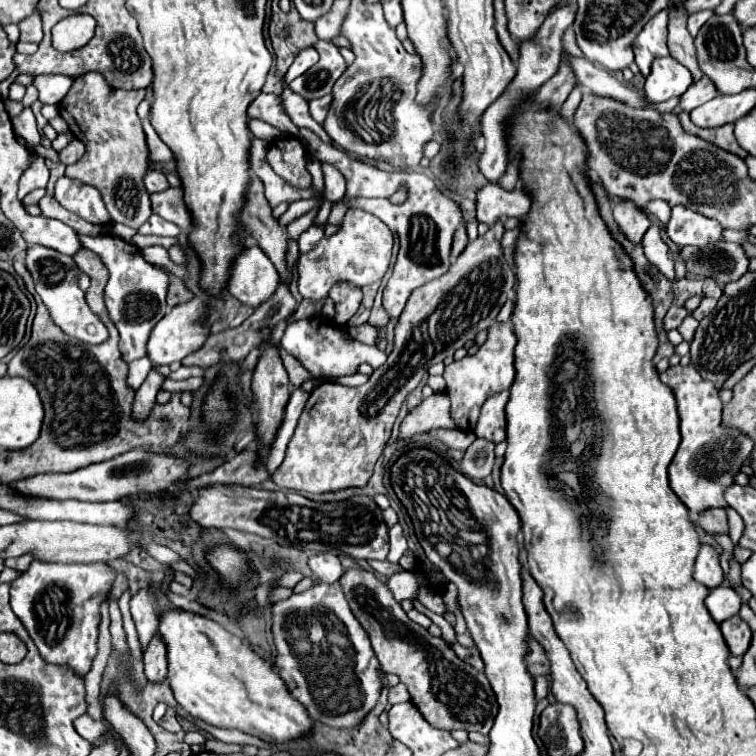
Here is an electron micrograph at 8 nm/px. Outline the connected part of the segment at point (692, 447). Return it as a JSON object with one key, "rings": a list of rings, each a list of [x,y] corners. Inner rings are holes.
{"rings":[[[692,365],[670,367],[660,375],[660,379],[668,387],[672,387],[676,395],[682,433],[682,443],[670,465],[670,487],[692,513],[702,513],[708,509],[728,509],[724,491],[734,485],[734,475],[744,467],[744,463],[750,463],[754,441],[750,441],[750,437],[740,433],[738,429],[732,431],[730,427],[726,429],[722,425],[722,403],[718,399],[718,389]]]}

